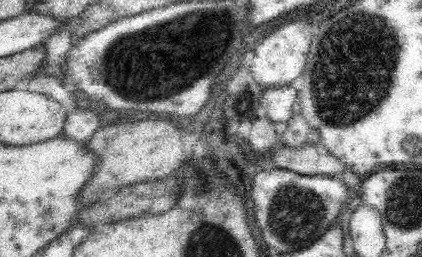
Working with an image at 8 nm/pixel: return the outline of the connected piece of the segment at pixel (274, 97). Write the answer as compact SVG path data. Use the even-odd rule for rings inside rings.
M297 85L264 90L263 115L273 124L287 122L293 116L292 105L297 102L297 93Z

